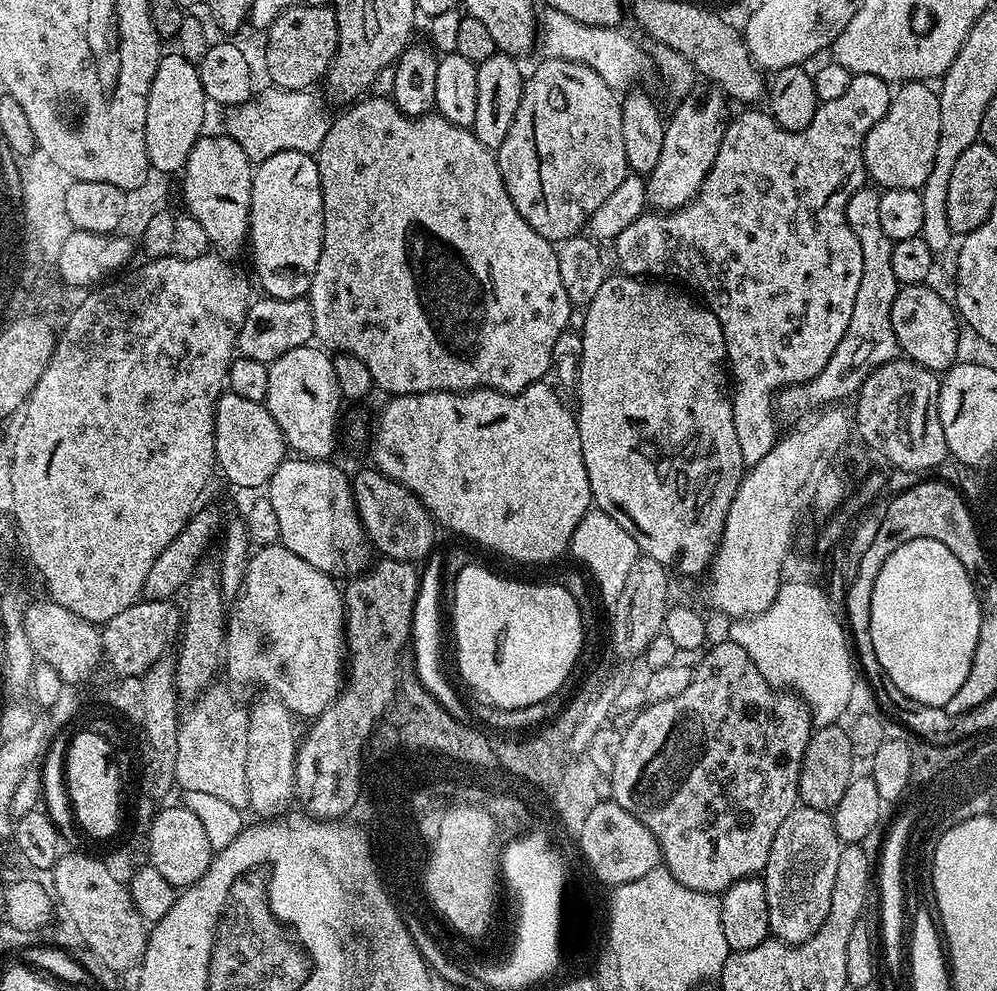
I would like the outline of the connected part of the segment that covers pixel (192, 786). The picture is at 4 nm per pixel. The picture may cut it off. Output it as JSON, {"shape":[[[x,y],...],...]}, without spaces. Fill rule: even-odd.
{"shape":[[[217,686],[208,691],[187,709],[180,721],[178,734],[178,754],[176,765],[176,784],[184,792],[202,790],[205,794],[215,794],[223,798],[230,806],[244,810],[248,808],[248,791],[246,790],[246,734],[248,733],[248,713],[243,707],[232,701],[228,692]],[[217,712],[220,717],[216,724],[212,715]]]}

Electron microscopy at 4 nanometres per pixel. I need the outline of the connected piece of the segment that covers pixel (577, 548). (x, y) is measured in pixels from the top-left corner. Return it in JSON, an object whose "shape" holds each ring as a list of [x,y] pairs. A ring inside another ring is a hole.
{"shape":[[[595,506],[588,509],[582,522],[578,522],[572,535],[570,552],[584,563],[583,571],[590,577],[595,591],[596,588],[600,591],[601,598],[608,603],[608,606],[615,605],[618,597],[624,595],[626,578],[636,559],[642,555],[640,547],[636,545],[630,533],[622,530],[622,526],[618,526],[618,522],[610,518],[610,514]]]}

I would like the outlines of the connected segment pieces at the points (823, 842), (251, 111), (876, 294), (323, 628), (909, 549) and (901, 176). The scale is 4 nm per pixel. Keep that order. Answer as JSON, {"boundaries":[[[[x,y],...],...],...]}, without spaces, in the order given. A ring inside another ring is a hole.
{"boundaries":[[[[797,806],[790,814],[786,814],[786,822],[778,826],[778,834],[774,834],[774,843],[770,846],[770,858],[766,858],[766,866],[762,873],[764,889],[766,890],[766,906],[768,907],[768,931],[775,939],[783,940],[786,944],[804,944],[817,930],[824,925],[824,919],[830,914],[832,895],[834,894],[834,878],[838,878],[838,860],[842,841],[834,830],[834,822],[828,812]]],[[[268,86],[265,92],[257,91],[245,104],[235,104],[227,109],[223,113],[223,131],[234,138],[242,150],[246,150],[246,158],[253,162],[270,158],[270,154],[278,154],[282,150],[315,154],[328,133],[330,115],[327,106],[314,93],[312,90],[295,92]]],[[[865,186],[854,190],[854,194],[850,194],[850,202],[846,202],[846,222],[850,230],[854,230],[858,246],[862,246],[862,282],[858,282],[858,298],[854,298],[850,326],[846,326],[842,342],[838,342],[834,354],[830,354],[830,362],[826,362],[814,379],[804,384],[791,384],[776,393],[774,408],[783,419],[785,416],[788,420],[796,420],[807,412],[815,413],[825,406],[835,405],[843,396],[851,397],[876,367],[901,355],[898,338],[894,338],[894,326],[890,326],[890,306],[894,306],[894,298],[902,286],[894,278],[890,259],[894,242],[886,238],[882,222],[878,222],[879,201],[880,192],[875,187]]],[[[277,542],[253,551],[244,587],[234,601],[236,609],[226,616],[223,667],[228,676],[240,684],[261,684],[292,711],[293,717],[321,716],[336,701],[346,683],[346,637],[344,635],[344,594],[333,577],[314,570],[310,562],[298,558],[294,550],[286,550]]],[[[934,538],[906,542],[886,558],[882,570],[878,570],[870,598],[870,639],[874,642],[874,654],[880,667],[902,694],[926,706],[940,708],[954,698],[966,674],[970,674],[974,650],[978,646],[981,605],[972,576],[962,562],[958,562],[942,542],[934,542]]],[[[905,82],[899,85],[886,114],[864,139],[864,170],[867,179],[884,190],[923,188],[934,166],[941,126],[940,98],[935,87],[924,82]]]]}

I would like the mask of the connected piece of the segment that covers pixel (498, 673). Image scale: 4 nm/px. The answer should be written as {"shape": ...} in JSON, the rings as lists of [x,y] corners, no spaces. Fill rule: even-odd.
{"shape":[[[475,562],[465,564],[453,584],[456,585],[452,588],[452,632],[456,635],[456,664],[461,678],[495,708],[551,701],[577,662],[576,646],[580,644],[580,621],[584,617],[579,602],[557,582],[523,584],[520,580],[495,576]]]}

